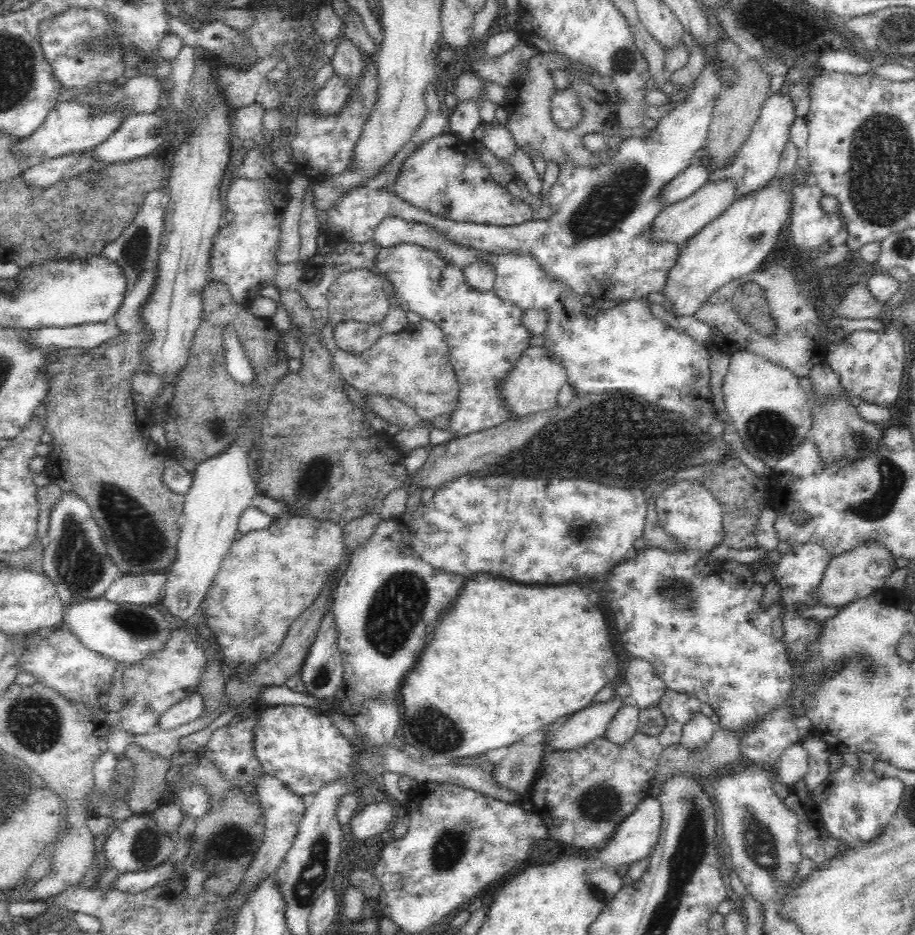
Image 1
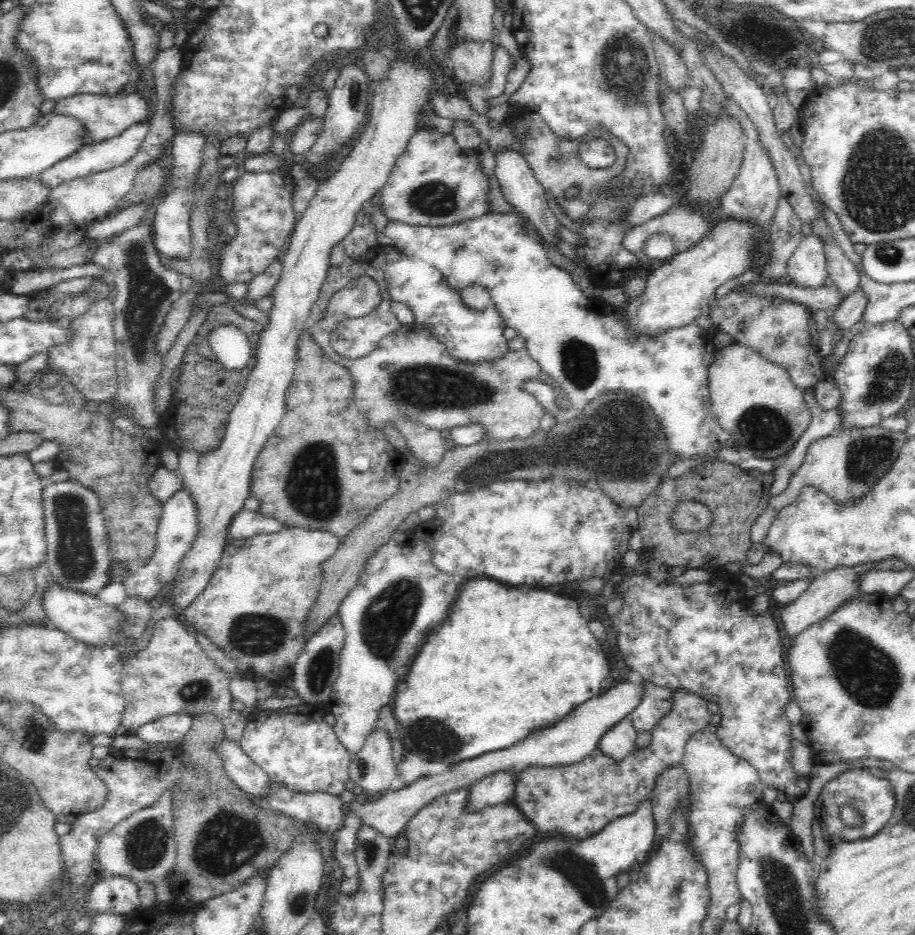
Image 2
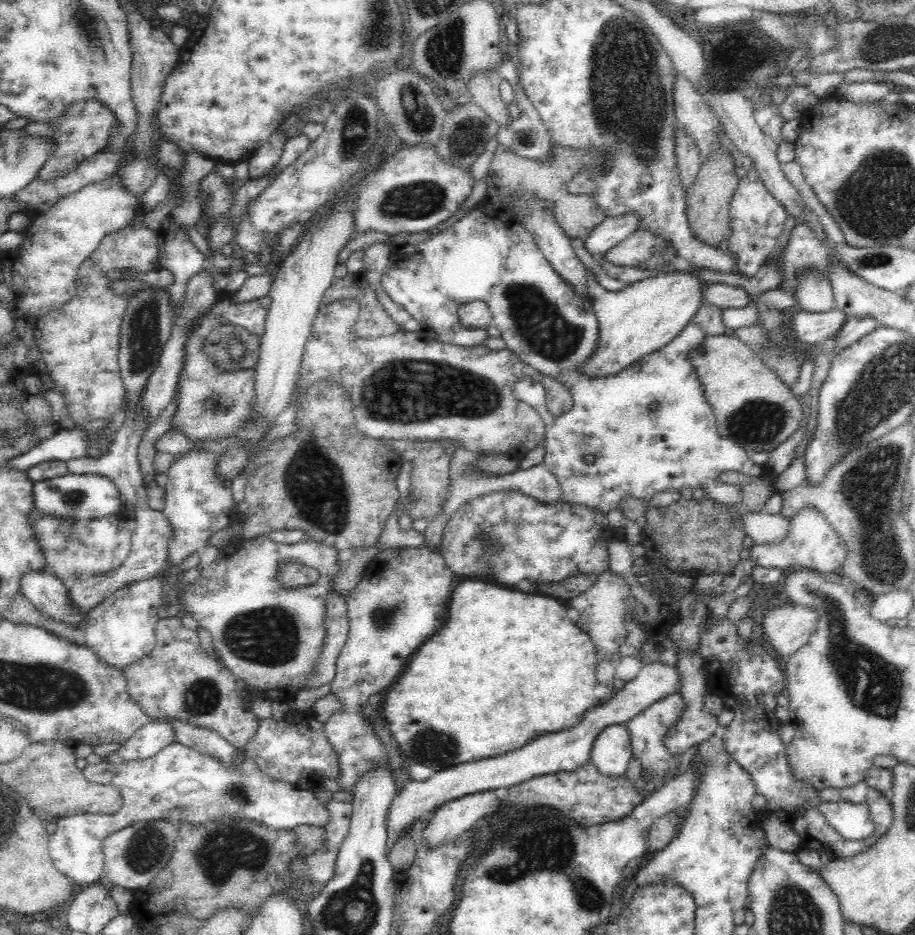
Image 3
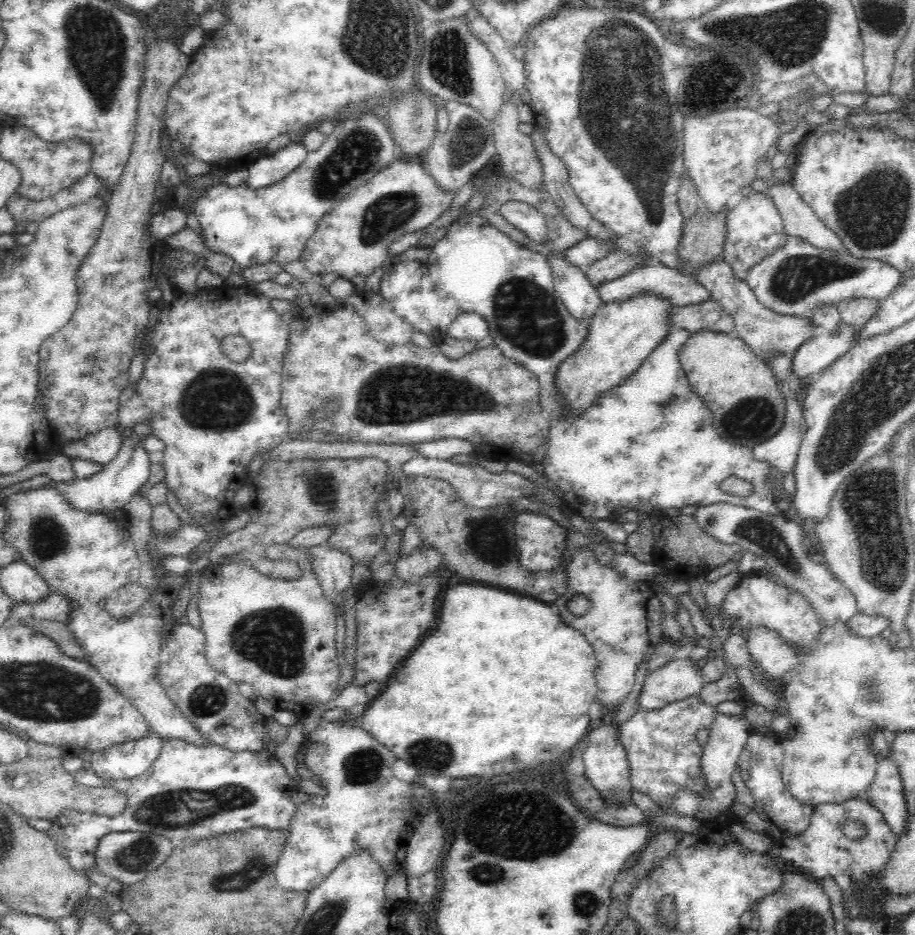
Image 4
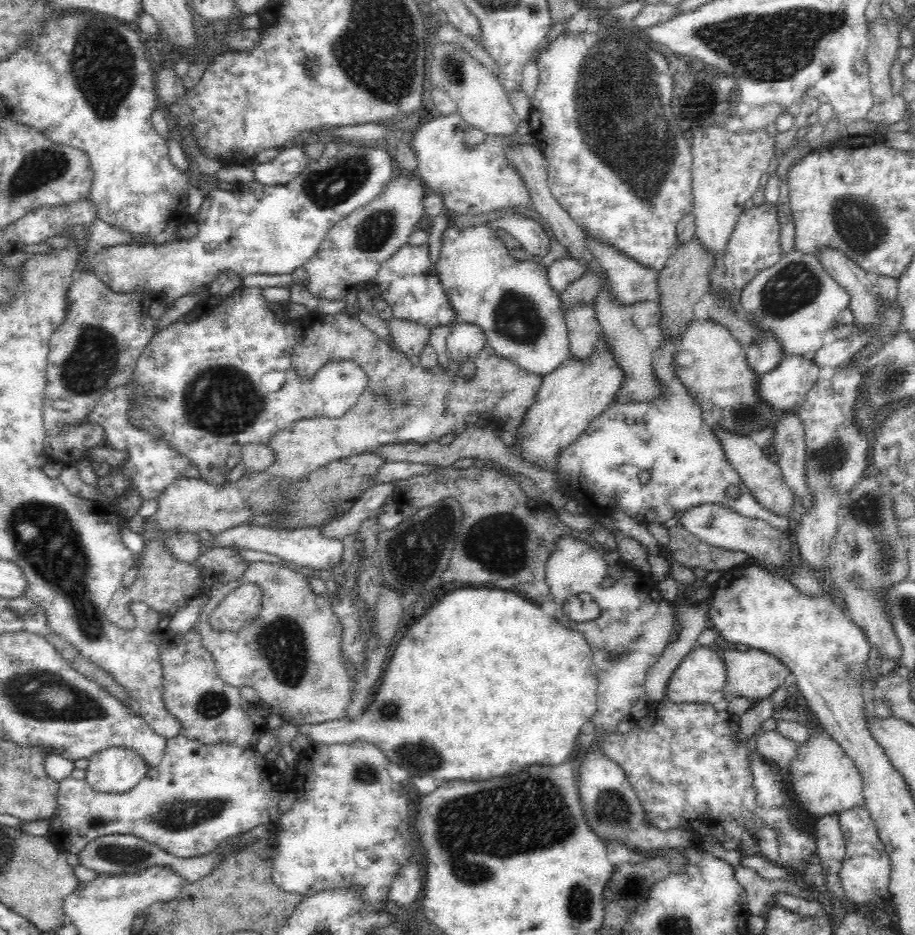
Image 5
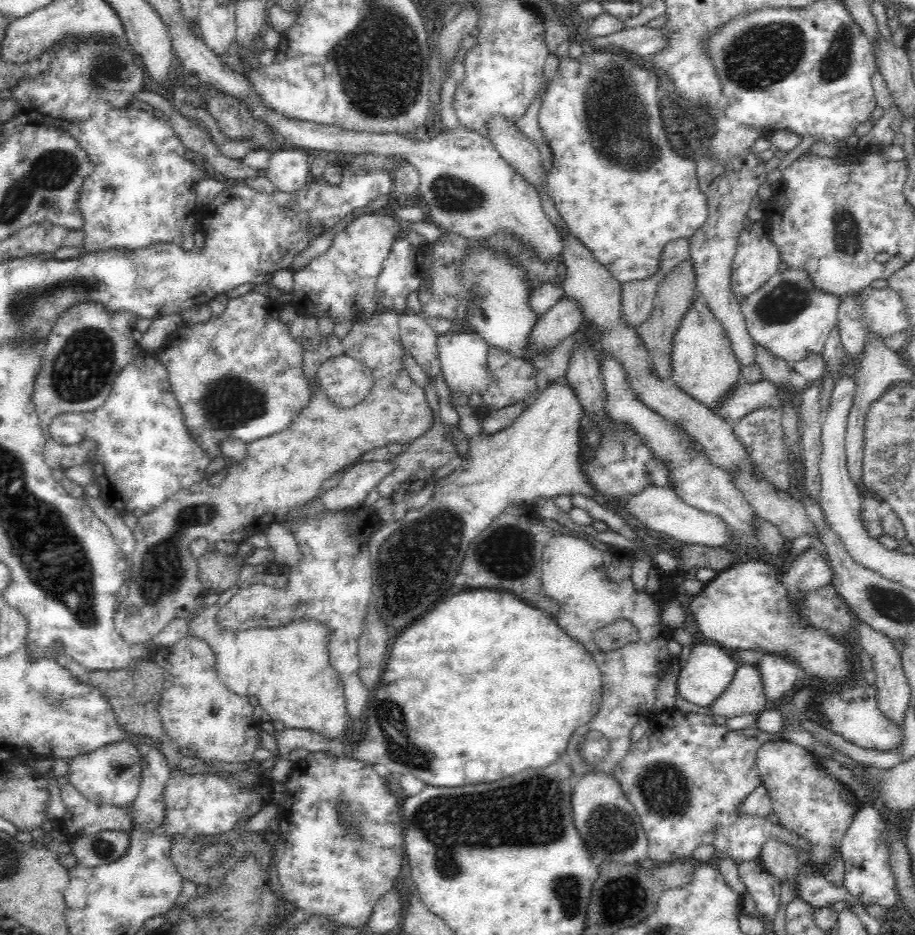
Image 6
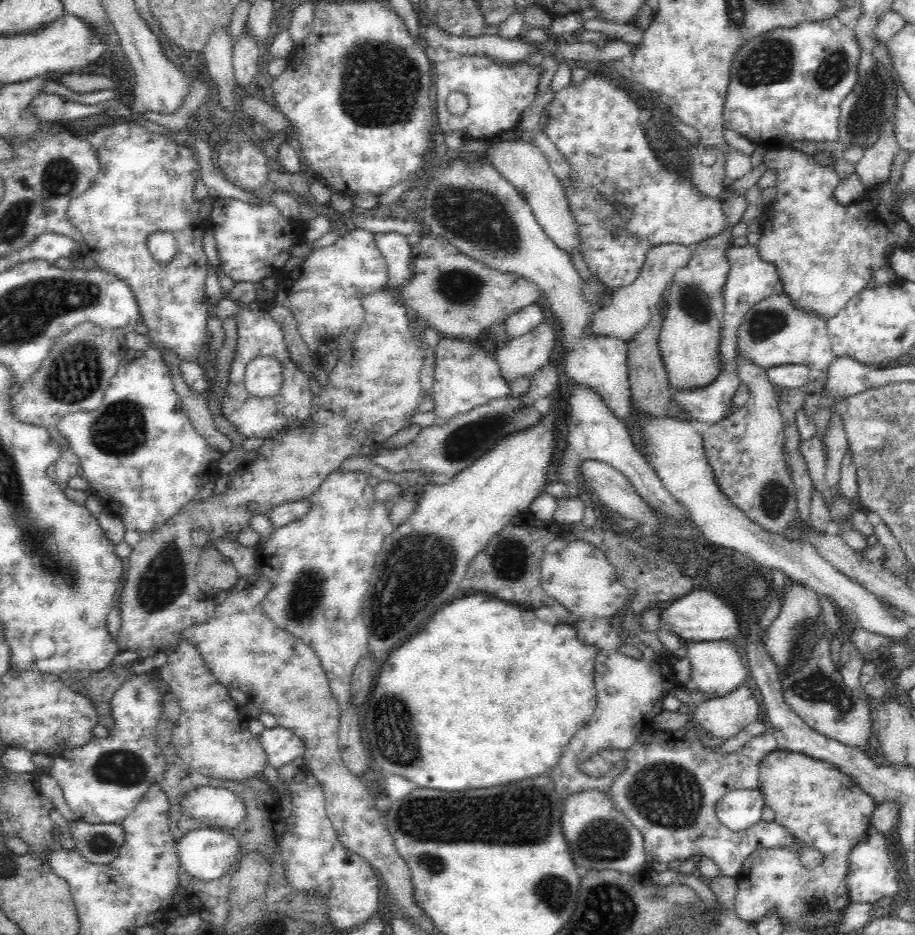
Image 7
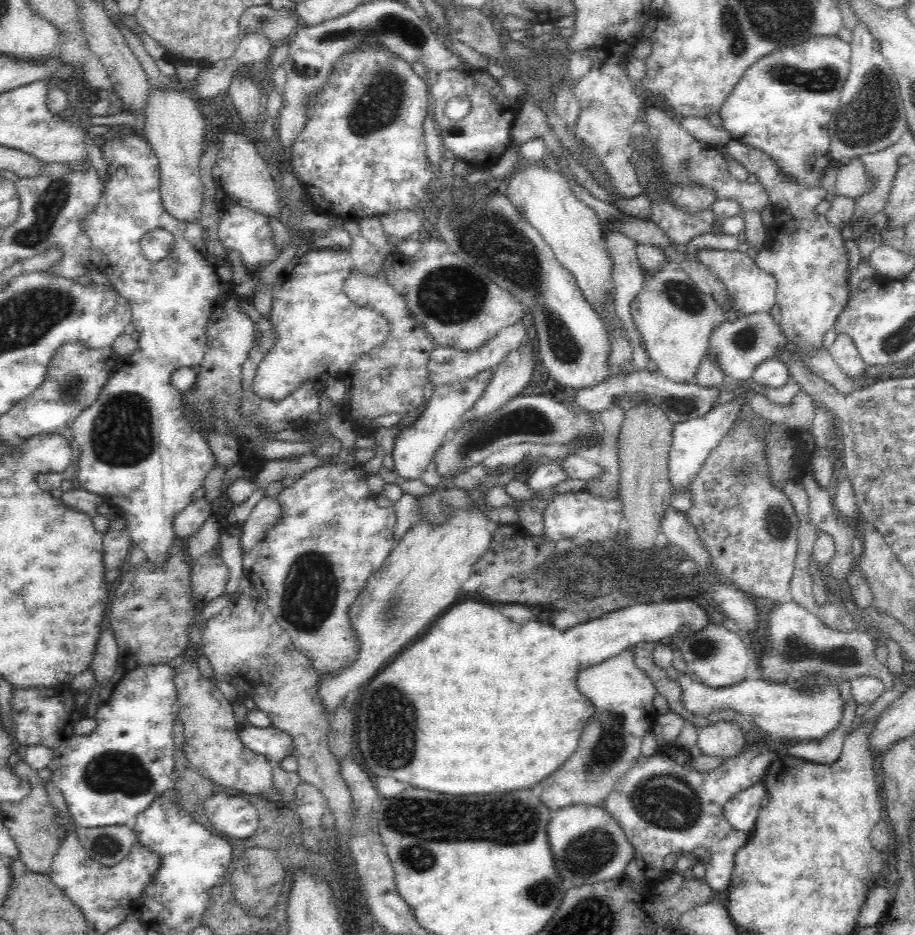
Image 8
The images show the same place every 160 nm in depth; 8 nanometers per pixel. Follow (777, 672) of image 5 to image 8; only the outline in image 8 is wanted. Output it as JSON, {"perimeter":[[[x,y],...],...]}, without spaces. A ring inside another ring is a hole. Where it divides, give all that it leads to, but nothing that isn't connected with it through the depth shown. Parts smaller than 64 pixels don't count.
{"perimeter":[[[718,722],[702,730],[697,746],[702,751],[702,756],[722,758],[726,762],[743,753],[744,741],[745,736],[738,726],[733,726],[730,722]]]}

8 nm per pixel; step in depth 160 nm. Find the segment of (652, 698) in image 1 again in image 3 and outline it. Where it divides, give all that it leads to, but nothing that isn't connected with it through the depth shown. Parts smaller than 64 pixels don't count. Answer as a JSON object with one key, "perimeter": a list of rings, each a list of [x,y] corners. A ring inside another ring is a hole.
{"perimeter":[[[676,692],[666,696],[664,700],[648,706],[646,710],[640,712],[640,715],[634,716],[628,723],[624,724],[629,731],[632,757],[640,761],[640,767],[642,767],[640,778],[644,781],[652,781],[654,784],[655,779],[663,779],[666,782],[676,776],[675,773],[681,766],[682,755],[670,753],[665,741],[668,732],[682,720],[684,711],[686,711],[686,703],[679,692]]]}

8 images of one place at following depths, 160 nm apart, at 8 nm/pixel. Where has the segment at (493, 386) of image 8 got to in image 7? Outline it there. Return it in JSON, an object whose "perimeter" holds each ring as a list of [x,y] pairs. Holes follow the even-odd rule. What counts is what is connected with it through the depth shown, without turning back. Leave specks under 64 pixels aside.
{"perimeter":[[[544,319],[534,330],[506,342],[496,350],[502,379],[509,384],[520,377],[530,377],[554,356],[558,330],[551,319]]]}

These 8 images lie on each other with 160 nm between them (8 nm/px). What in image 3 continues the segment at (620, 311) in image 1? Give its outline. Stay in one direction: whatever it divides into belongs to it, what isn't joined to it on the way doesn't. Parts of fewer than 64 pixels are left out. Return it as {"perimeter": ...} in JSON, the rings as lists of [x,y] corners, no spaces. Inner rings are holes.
{"perimeter":[[[473,209],[468,211],[463,218],[454,222],[452,226],[440,232],[440,234],[428,234],[427,231],[420,231],[418,234],[398,234],[391,237],[394,239],[393,247],[402,248],[406,255],[418,253],[418,255],[422,256],[422,259],[424,259],[430,267],[436,289],[440,293],[450,297],[459,305],[472,302],[473,300],[484,301],[484,303],[488,305],[488,310],[492,315],[493,322],[500,331],[500,337],[504,341],[506,349],[514,352],[524,364],[532,366],[532,368],[536,369],[540,374],[543,374],[543,376],[552,377],[552,379],[562,383],[562,385],[570,391],[573,400],[572,408],[570,408],[568,412],[560,414],[560,416],[554,416],[547,410],[546,391],[543,383],[530,378],[530,376],[525,376],[522,377],[513,388],[513,395],[520,402],[529,404],[532,408],[541,413],[541,417],[545,422],[545,438],[543,440],[544,456],[542,463],[556,477],[561,488],[562,500],[566,501],[566,503],[570,505],[584,505],[588,507],[588,509],[594,509],[594,511],[606,515],[610,510],[619,508],[621,500],[624,498],[634,498],[639,502],[648,502],[659,493],[674,492],[681,494],[681,490],[684,488],[688,488],[692,492],[701,488],[705,490],[706,497],[715,502],[715,504],[734,505],[738,504],[738,502],[742,502],[742,493],[740,493],[740,489],[737,486],[727,485],[718,480],[720,474],[728,471],[738,471],[742,474],[762,478],[768,485],[772,485],[771,496],[776,494],[780,495],[782,493],[775,487],[775,478],[778,474],[774,473],[767,463],[761,465],[754,464],[752,459],[747,455],[747,450],[744,447],[741,447],[732,439],[718,435],[715,414],[710,403],[704,396],[702,385],[700,385],[700,381],[698,381],[698,373],[696,373],[696,369],[694,369],[691,366],[691,362],[689,362],[695,347],[701,346],[703,350],[702,344],[706,335],[694,322],[686,324],[684,330],[681,330],[676,335],[676,338],[672,339],[666,347],[660,348],[660,350],[656,350],[656,352],[652,352],[652,354],[648,354],[648,356],[644,356],[642,360],[638,360],[638,362],[627,366],[622,372],[607,377],[586,377],[586,375],[582,375],[582,373],[578,371],[578,368],[580,368],[585,361],[588,361],[588,358],[594,353],[597,346],[596,340],[598,340],[598,321],[596,320],[592,303],[589,298],[584,300],[578,297],[573,291],[573,288],[565,284],[564,280],[559,278],[556,270],[552,268],[552,265],[550,265],[548,260],[541,254],[530,232],[525,230],[521,224],[511,220],[508,213],[501,210],[496,216],[491,217],[486,216],[486,213],[482,212],[482,210]]]}

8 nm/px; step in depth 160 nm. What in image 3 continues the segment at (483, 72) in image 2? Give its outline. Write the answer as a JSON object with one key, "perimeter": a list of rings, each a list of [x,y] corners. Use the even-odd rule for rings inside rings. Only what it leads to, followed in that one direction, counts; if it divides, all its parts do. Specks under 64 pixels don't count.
{"perimeter":[[[497,68],[489,73],[476,75],[467,82],[467,92],[472,96],[472,101],[498,123],[498,128],[509,127],[512,120],[508,105],[501,99],[500,82]]]}

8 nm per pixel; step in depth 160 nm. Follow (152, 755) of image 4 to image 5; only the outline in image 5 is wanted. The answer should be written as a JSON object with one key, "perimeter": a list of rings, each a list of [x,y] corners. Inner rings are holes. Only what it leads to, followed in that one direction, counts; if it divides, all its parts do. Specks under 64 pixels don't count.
{"perimeter":[[[110,748],[89,756],[84,781],[100,793],[131,791],[149,771],[149,766],[134,751]]]}

